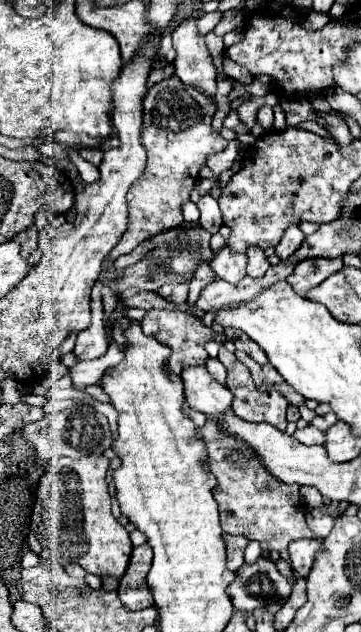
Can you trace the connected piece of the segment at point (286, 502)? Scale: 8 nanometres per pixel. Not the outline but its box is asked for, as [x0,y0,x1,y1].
[198,418,314,552]

